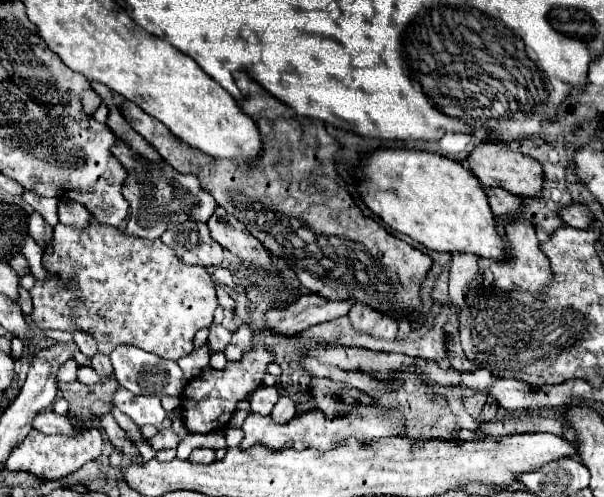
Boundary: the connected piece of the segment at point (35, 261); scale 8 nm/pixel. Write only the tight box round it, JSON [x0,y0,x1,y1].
[22,235,46,279]

